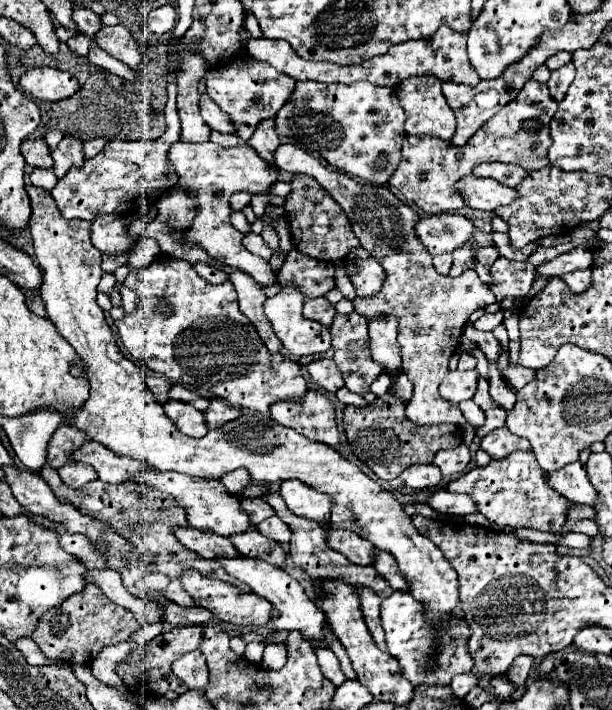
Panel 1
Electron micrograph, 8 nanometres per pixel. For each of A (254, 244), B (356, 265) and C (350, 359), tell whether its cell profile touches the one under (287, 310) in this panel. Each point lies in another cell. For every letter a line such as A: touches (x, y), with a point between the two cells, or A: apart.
A: apart
B: apart
C: touches (330, 336)

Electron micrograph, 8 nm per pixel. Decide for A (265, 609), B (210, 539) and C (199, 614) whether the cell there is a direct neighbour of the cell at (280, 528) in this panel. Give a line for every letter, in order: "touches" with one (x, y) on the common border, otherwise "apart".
A: apart
B: apart
C: apart

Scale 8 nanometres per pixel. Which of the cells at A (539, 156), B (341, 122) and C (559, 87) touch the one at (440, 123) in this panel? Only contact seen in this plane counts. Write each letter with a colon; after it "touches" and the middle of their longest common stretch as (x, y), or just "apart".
A: touches (429, 135)
B: touches (402, 110)
C: apart

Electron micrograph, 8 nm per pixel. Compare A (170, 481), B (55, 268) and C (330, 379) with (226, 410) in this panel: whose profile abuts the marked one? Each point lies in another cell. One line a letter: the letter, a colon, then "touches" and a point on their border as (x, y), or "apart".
A: apart
B: touches (228, 423)
C: apart

